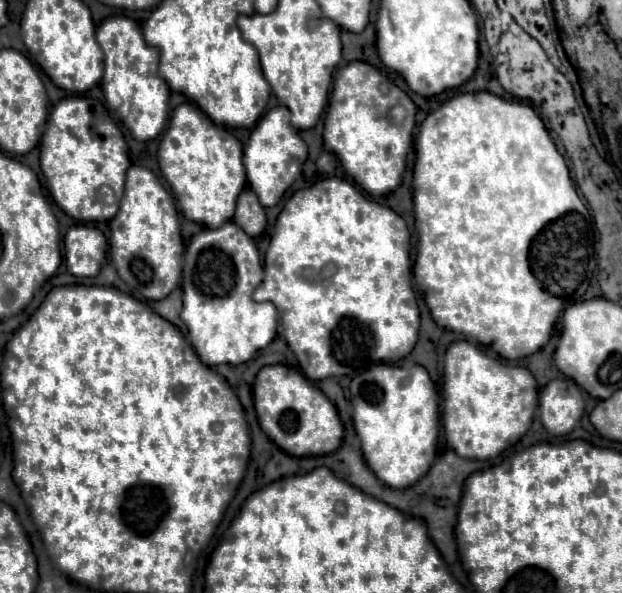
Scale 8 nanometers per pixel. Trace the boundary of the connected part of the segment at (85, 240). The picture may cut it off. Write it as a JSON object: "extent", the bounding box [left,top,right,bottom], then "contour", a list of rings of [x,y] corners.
{"extent":[64,226,106,276],"contour":[[[72,226],[64,238],[66,266],[74,276],[98,276],[106,258],[106,236],[92,226]]]}

